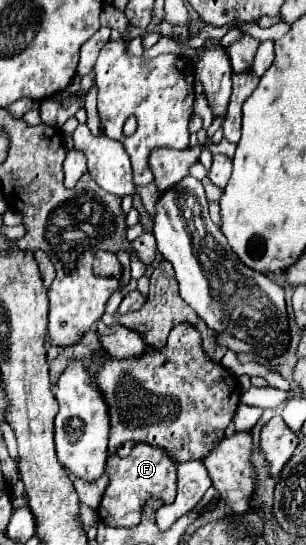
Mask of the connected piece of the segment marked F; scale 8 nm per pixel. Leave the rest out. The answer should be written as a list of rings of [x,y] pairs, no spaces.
[[[137,443],[127,457],[113,455],[107,459],[109,485],[99,505],[99,517],[109,527],[135,527],[141,521],[141,503],[145,495],[157,493],[165,499],[165,505],[172,504],[177,491],[177,463],[161,451],[161,447],[149,447],[147,443]]]

